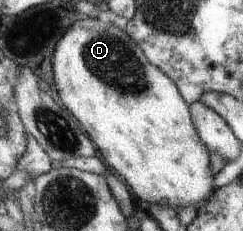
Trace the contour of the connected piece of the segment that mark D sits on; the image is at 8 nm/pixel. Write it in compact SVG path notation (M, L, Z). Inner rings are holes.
M88 17L77 19L72 23L64 35L56 42L54 50L54 59L52 59L52 81L53 94L58 103L66 106L68 111L78 120L82 129L87 133L87 136L93 141L98 156L102 159L106 167L112 171L124 183L130 185L130 192L133 195L148 201L148 203L156 204L160 207L177 209L178 206L188 206L192 203L200 203L211 198L218 188L215 187L213 176L210 172L210 153L208 148L200 141L200 136L197 134L196 128L192 123L189 103L184 101L180 95L176 84L162 70L159 70L155 65L152 65L144 52L138 47L138 44L122 29L112 23L109 17L101 18Z

